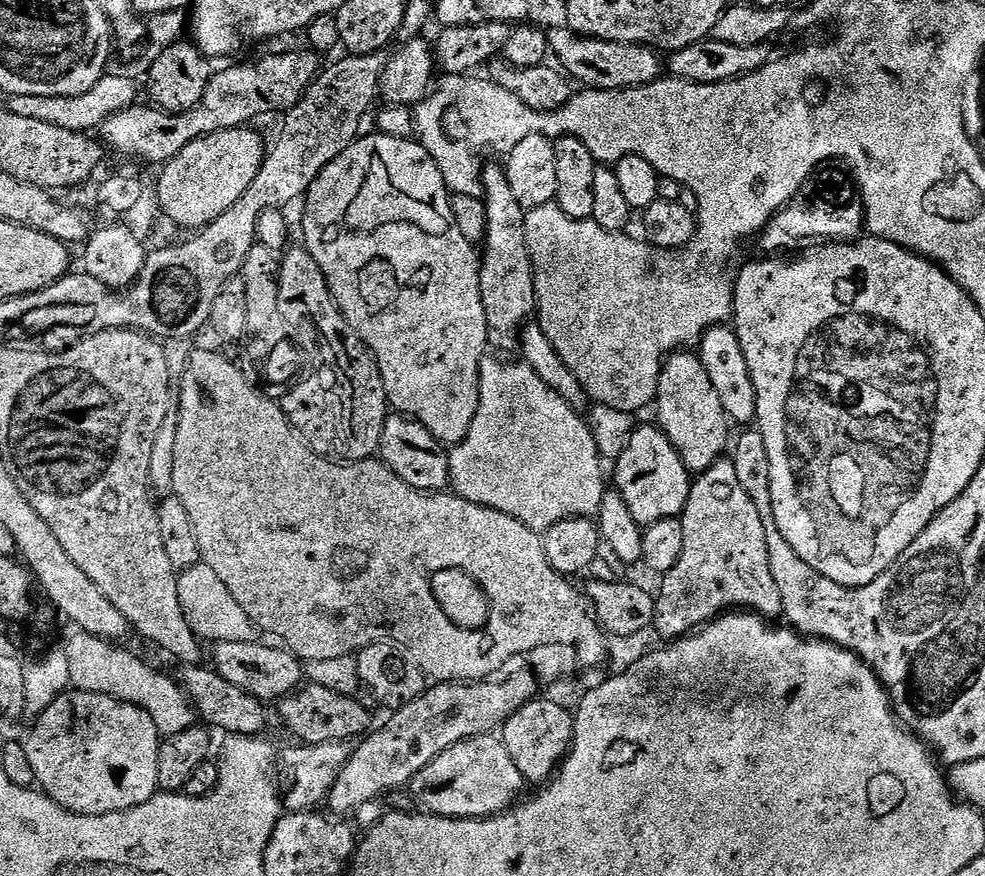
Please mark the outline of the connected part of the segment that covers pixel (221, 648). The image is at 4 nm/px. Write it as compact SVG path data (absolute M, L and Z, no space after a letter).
M248 638L242 642L215 641L216 664L214 663L214 670L222 678L226 678L226 682L234 682L234 686L238 686L238 690L246 690L246 694L265 702L271 702L271 700L279 702L305 683L305 665L300 657L275 643L272 643L273 645L251 644L252 642Z

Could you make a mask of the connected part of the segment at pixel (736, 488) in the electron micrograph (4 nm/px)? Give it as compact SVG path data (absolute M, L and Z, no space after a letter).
M721 459L715 467L699 473L692 480L688 501L679 519L684 535L682 558L669 572L663 573L661 580L664 581L656 596L654 632L664 639L661 641L679 640L703 628L705 624L711 624L717 616L725 615L731 608L747 610L765 618L779 617L783 613L782 594L778 590L778 582L774 582L774 574L770 574L764 519L762 514L758 514L758 506L750 502L750 494L742 490L742 482L738 482L731 459Z

